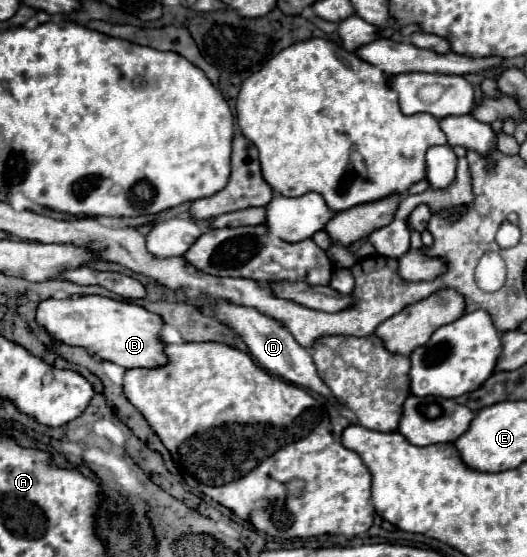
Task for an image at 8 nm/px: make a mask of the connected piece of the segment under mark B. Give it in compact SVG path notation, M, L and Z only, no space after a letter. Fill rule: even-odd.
M99 295L71 297L65 301L47 299L39 303L37 323L45 327L47 333L57 341L85 347L87 351L95 351L95 355L99 355L101 359L113 361L127 369L157 369L167 363L165 343L161 341L163 319L147 311L145 307L129 301L115 301Z

